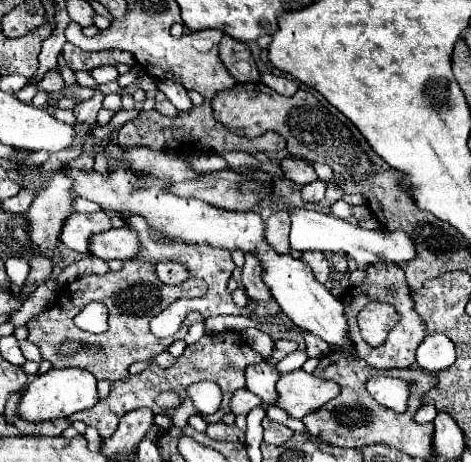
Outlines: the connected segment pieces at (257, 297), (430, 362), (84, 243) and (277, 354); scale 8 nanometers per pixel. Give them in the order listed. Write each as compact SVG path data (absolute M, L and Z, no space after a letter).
M252 253L246 255L246 263L242 269L242 285L246 295L254 301L268 301L272 297L268 287L260 279L260 261Z
M428 335L416 351L416 365L424 371L438 373L442 369L448 369L454 361L454 343L446 335Z
M96 211L88 215L74 213L64 221L64 231L60 233L60 241L78 253L86 253L90 237L100 231L108 231L110 227L112 227L110 217L104 211Z
M278 339L278 341L274 341L272 357L280 361L282 357L286 357L286 355L292 353L292 351L296 351L296 343L294 343L294 341L290 341L290 339Z

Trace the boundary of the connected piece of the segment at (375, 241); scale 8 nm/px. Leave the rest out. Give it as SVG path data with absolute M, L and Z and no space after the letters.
M288 207L288 211L292 215L292 249L298 249L298 251L318 249L318 251L332 251L332 253L342 251L348 257L356 259L356 263L360 265L370 265L378 261L398 265L404 261L412 261L416 257L416 245L404 231L386 231L386 229L366 231L356 223L344 221L308 207Z

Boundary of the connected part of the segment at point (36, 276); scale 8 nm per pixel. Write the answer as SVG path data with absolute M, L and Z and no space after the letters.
M42 255L30 257L30 273L28 273L30 285L38 285L46 281L50 273L52 273L52 261L48 257L42 257Z

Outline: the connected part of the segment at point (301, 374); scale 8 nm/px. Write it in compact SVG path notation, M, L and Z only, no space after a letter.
M304 369L280 375L276 383L278 407L288 411L290 417L302 419L304 415L320 409L324 403L334 399L340 393L340 385L314 377Z

